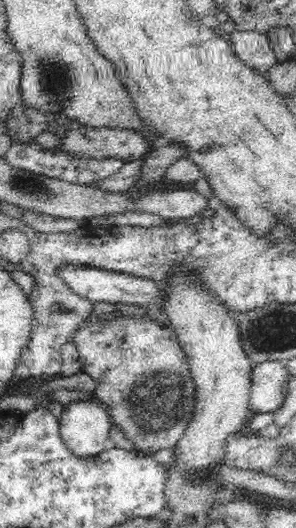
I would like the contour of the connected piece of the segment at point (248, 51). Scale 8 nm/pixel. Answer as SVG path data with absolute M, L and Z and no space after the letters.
M234 30L230 33L228 41L243 63L258 74L265 75L278 63L273 49L270 49L270 40L266 34Z

